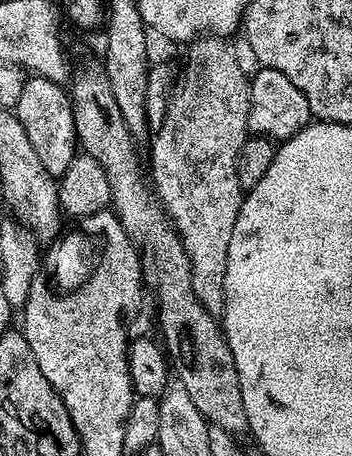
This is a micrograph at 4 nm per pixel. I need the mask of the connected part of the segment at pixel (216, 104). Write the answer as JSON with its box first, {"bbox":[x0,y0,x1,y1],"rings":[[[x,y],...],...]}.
{"bbox":[151,36,250,316],"rings":[[[198,36],[188,43],[187,49],[189,49],[189,51],[185,54],[185,71],[183,71],[182,74],[180,72],[179,81],[176,83],[175,89],[172,91],[171,97],[164,107],[164,110],[166,109],[165,119],[162,120],[161,127],[159,127],[158,130],[156,127],[155,133],[151,138],[151,143],[153,142],[152,189],[155,191],[156,197],[159,199],[161,205],[165,207],[171,219],[171,225],[173,229],[176,230],[177,235],[180,236],[183,248],[189,257],[191,284],[193,285],[195,296],[199,298],[203,308],[208,314],[214,316],[220,315],[225,309],[225,264],[227,262],[227,248],[231,240],[231,232],[235,228],[235,220],[239,216],[239,208],[241,207],[241,199],[243,197],[243,191],[239,184],[239,176],[237,175],[237,153],[239,152],[239,148],[243,148],[249,128],[250,79],[247,77],[247,74],[245,78],[244,68],[237,63],[237,58],[233,55],[232,48],[225,42],[228,41],[221,36]]]}

